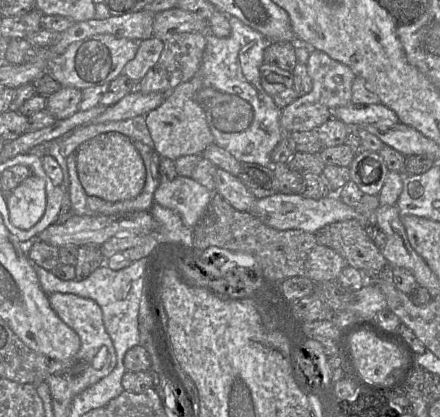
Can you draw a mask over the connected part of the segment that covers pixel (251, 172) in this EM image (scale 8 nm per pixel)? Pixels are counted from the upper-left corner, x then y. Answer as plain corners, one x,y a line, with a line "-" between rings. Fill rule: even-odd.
242,163
238,178
257,199
278,193
278,182
272,166

